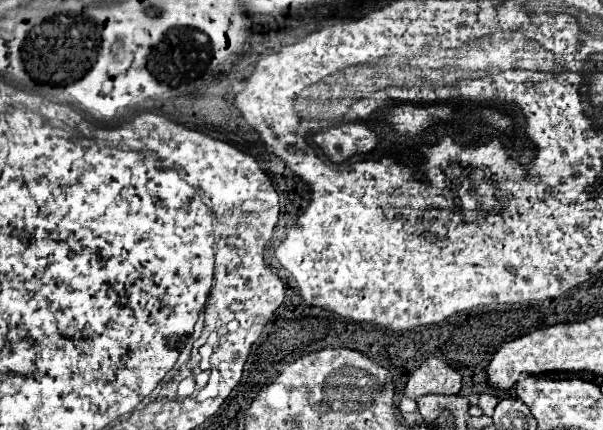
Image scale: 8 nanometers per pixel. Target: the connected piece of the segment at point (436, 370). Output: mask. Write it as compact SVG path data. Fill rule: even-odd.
M431 356L411 374L405 386L405 396L411 400L419 400L425 394L459 394L459 390L459 372L443 360Z

